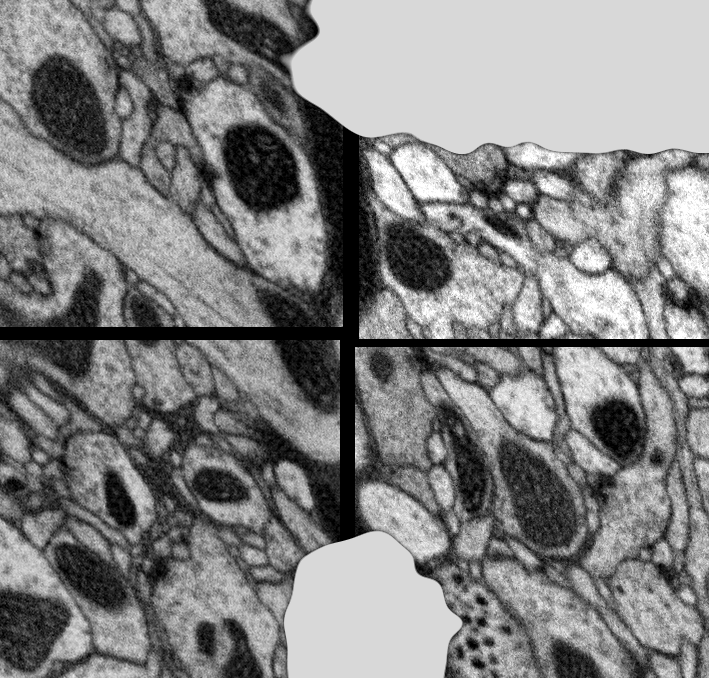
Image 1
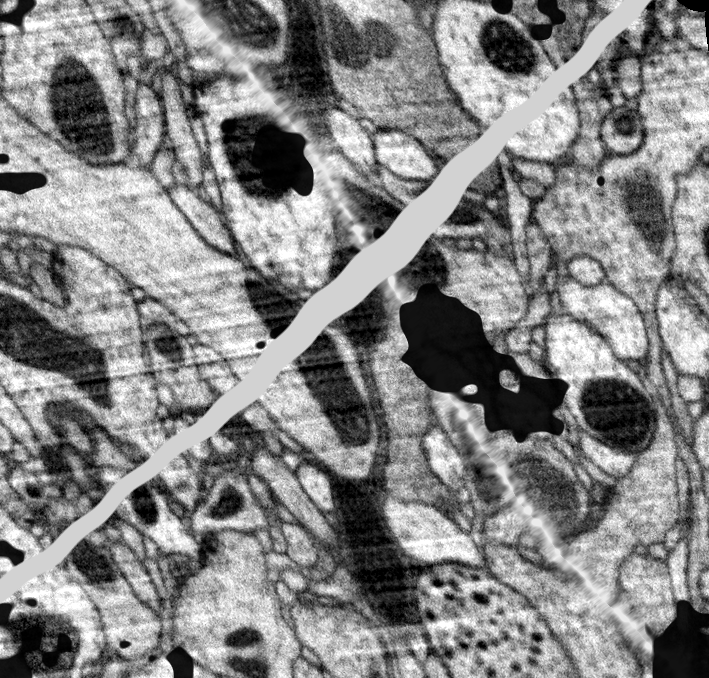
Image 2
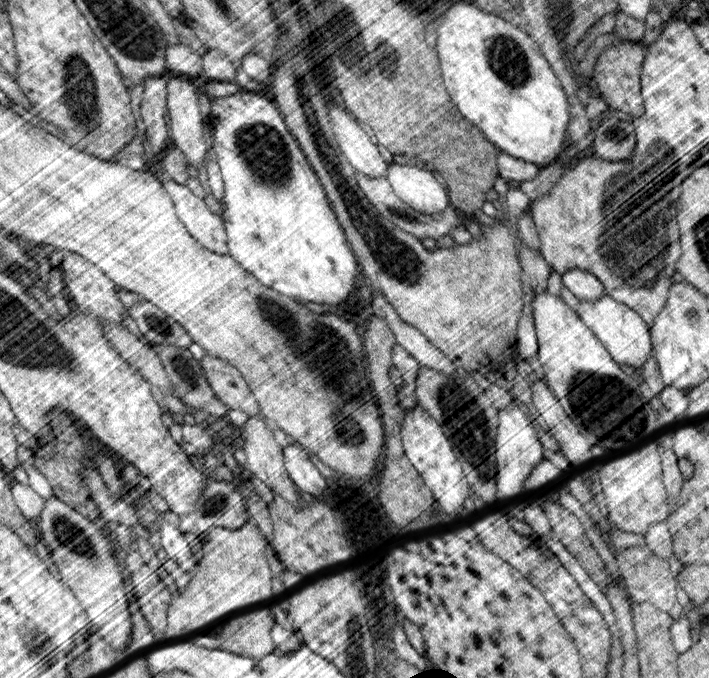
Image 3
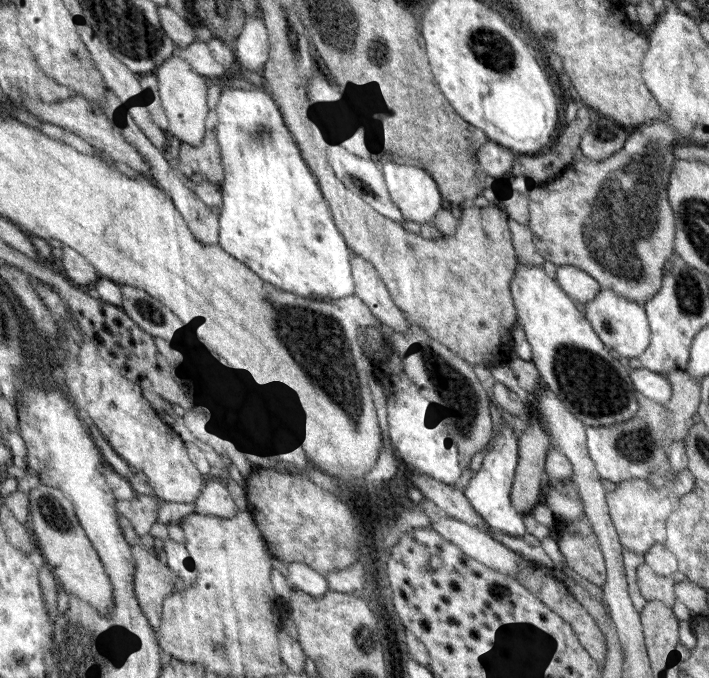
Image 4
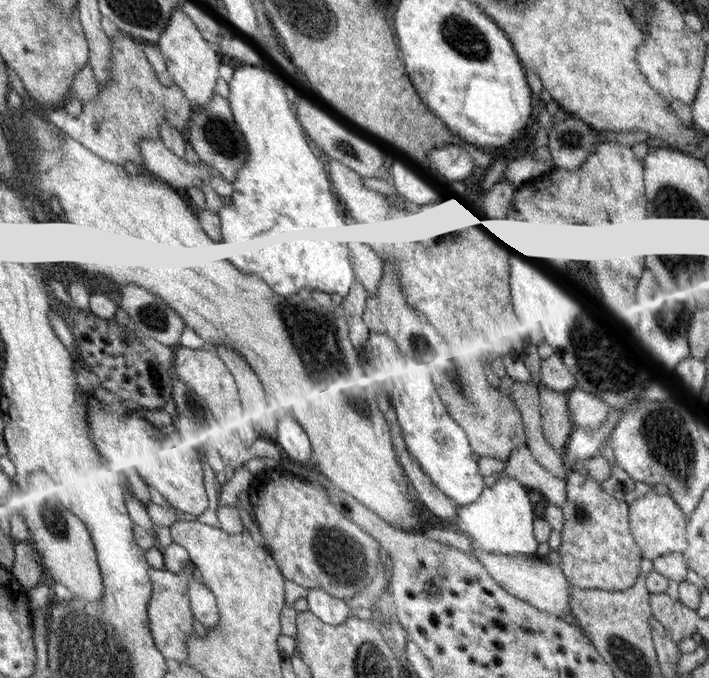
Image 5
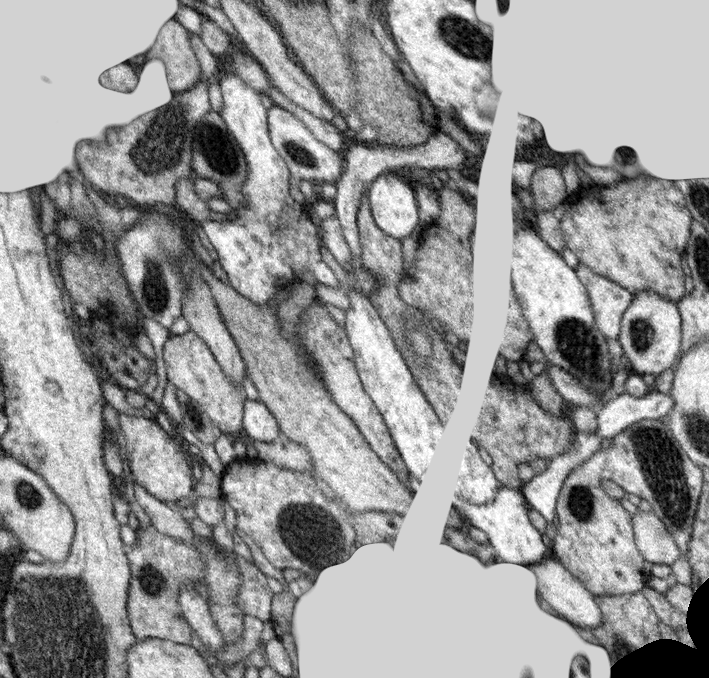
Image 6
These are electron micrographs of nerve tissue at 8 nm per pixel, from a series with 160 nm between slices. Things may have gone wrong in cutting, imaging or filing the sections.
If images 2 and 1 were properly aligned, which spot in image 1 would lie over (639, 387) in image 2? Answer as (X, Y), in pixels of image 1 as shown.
(631, 388)

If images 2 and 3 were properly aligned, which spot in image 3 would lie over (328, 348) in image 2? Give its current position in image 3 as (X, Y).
(318, 339)

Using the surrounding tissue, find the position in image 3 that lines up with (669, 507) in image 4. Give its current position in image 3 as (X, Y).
(662, 492)

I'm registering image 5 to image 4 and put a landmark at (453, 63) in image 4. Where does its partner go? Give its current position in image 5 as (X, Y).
(434, 61)

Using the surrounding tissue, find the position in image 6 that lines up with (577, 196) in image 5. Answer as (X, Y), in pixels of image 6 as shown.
(623, 200)

